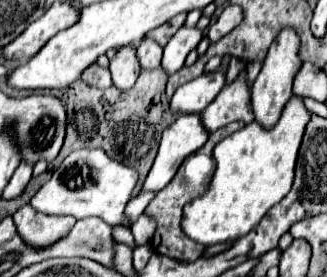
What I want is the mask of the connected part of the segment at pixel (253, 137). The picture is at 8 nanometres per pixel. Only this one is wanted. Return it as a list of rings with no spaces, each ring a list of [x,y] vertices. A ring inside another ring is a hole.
[[[291,96],[279,122],[271,130],[261,128],[253,120],[245,128],[223,138],[213,148],[215,174],[209,190],[201,198],[189,202],[183,210],[183,232],[203,246],[245,236],[267,214],[267,210],[281,202],[291,190],[295,160],[309,118],[311,114],[303,100]]]

